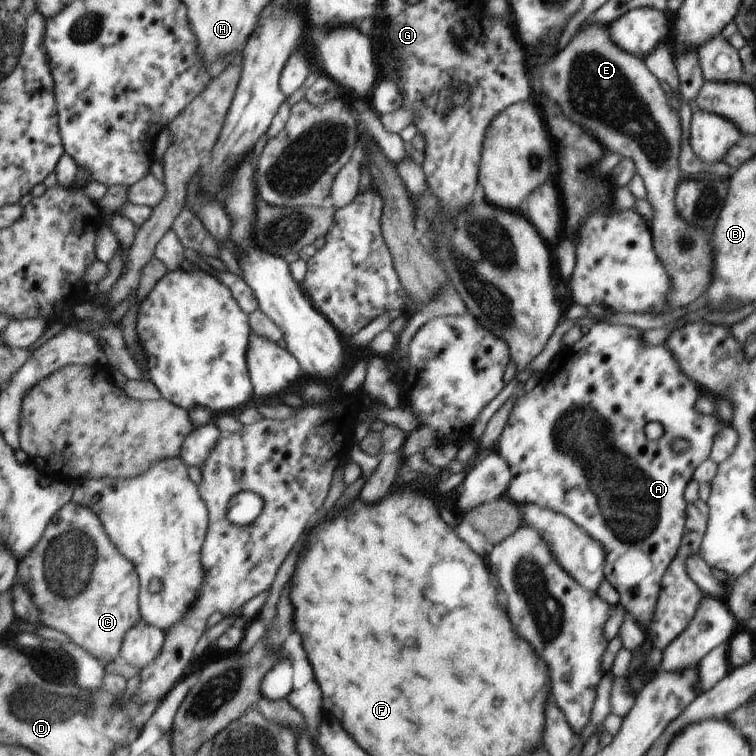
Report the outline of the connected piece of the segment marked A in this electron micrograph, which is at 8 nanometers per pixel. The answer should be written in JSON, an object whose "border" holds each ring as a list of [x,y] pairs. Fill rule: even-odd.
{"border":[[[605,320],[598,321],[591,325],[589,332],[583,334],[577,342],[569,347],[562,345],[555,354],[555,359],[551,360],[551,364],[541,373],[541,378],[537,384],[530,386],[530,389],[514,400],[511,412],[507,416],[507,422],[505,422],[497,441],[499,456],[507,462],[509,470],[511,470],[511,480],[503,496],[515,504],[519,502],[521,504],[535,504],[539,508],[548,508],[557,514],[563,514],[572,519],[577,526],[583,528],[593,540],[597,540],[604,547],[605,552],[605,582],[610,583],[617,590],[617,594],[619,594],[618,604],[623,606],[626,614],[631,614],[637,620],[637,624],[643,630],[647,630],[652,622],[653,610],[656,609],[656,602],[659,600],[660,586],[665,570],[668,569],[673,558],[676,557],[677,550],[680,549],[685,526],[683,492],[687,486],[687,480],[691,478],[695,466],[709,456],[709,442],[719,428],[715,416],[703,416],[703,414],[697,414],[693,410],[693,400],[697,398],[697,388],[693,382],[687,380],[687,376],[683,376],[677,370],[678,365],[675,360],[673,352],[664,343],[650,347],[643,346],[641,330],[638,328],[622,324],[609,324]],[[648,422],[658,422],[663,427],[663,434],[657,440],[645,438],[643,428]],[[679,436],[687,442],[687,448],[681,454],[679,452],[675,454],[671,450],[671,440],[679,438]]]}

